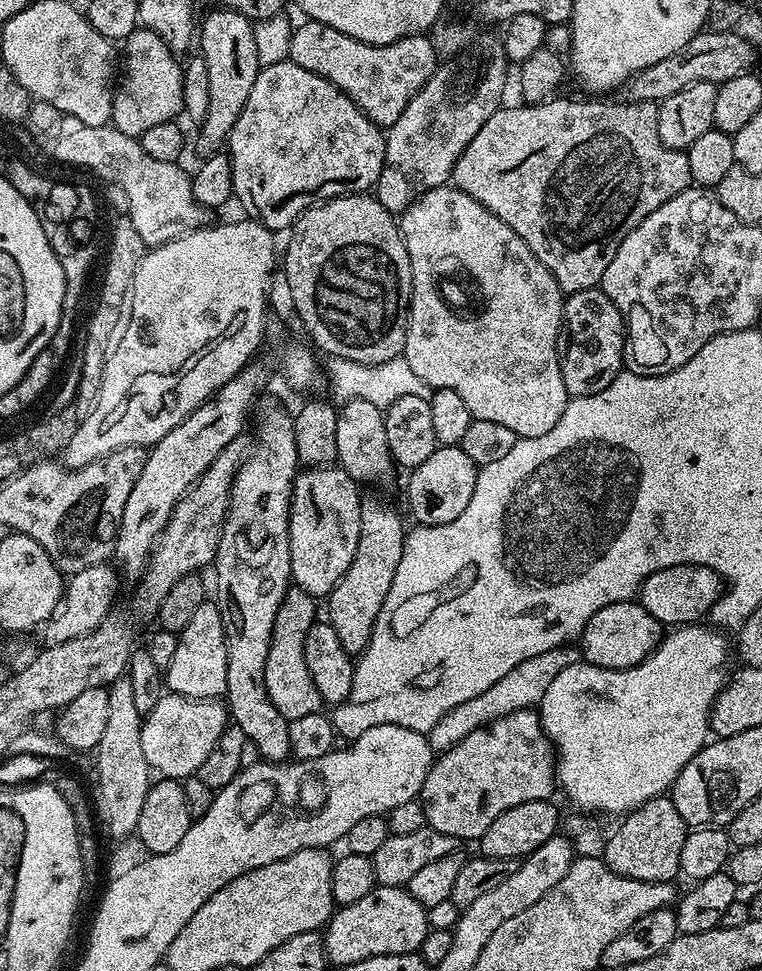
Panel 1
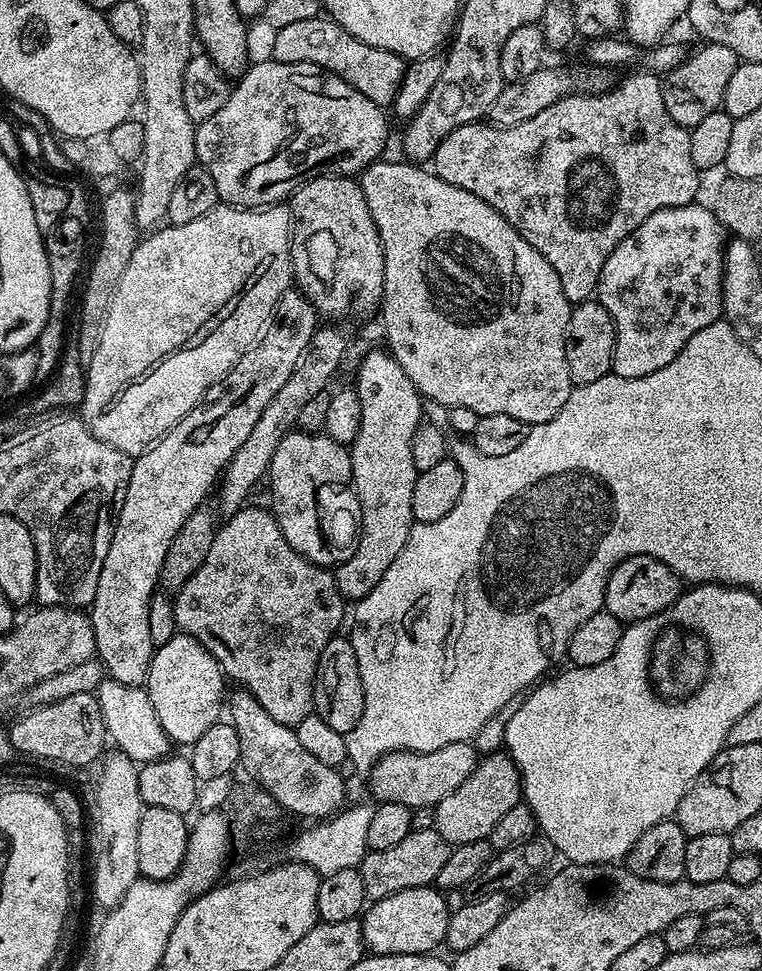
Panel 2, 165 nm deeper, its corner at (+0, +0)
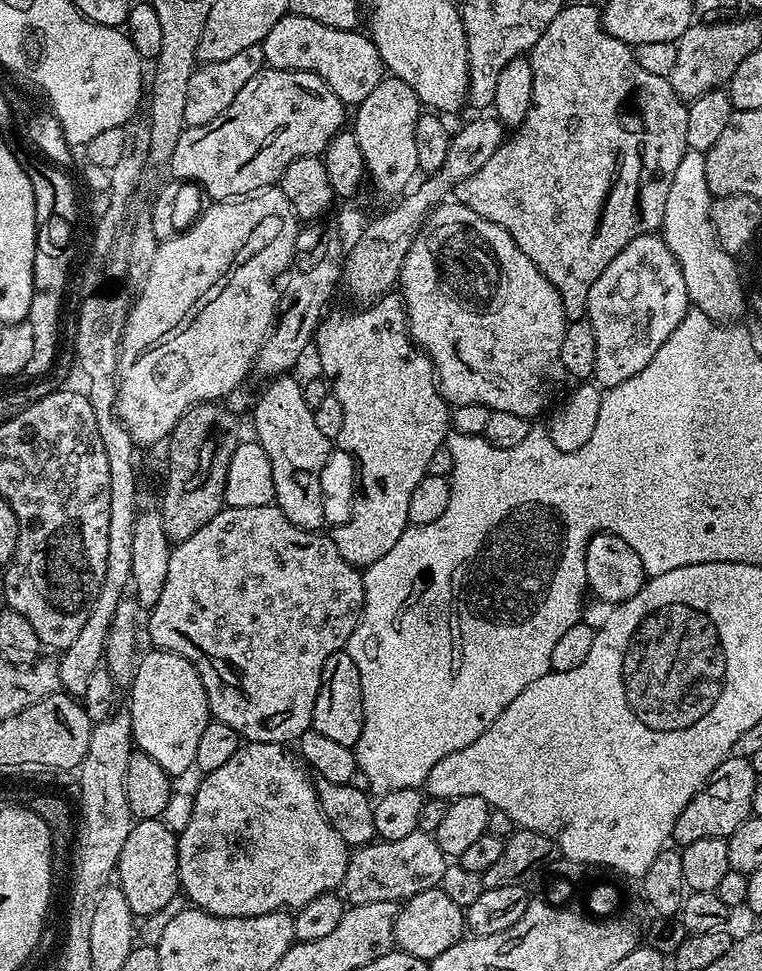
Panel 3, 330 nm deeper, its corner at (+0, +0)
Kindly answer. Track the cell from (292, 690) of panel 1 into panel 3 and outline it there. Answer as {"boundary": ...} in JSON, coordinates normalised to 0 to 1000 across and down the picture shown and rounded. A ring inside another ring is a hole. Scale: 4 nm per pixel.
{"boundary":[[[361,518],[349,521],[312,521],[311,523],[301,523],[295,521],[290,527],[281,529],[281,533],[276,533],[276,538],[270,538],[270,542],[265,542],[265,546],[260,546],[260,550],[249,550],[249,554],[235,557],[227,563],[223,571],[223,584],[218,590],[218,604],[213,607],[213,613],[207,616],[207,620],[193,631],[194,634],[194,655],[199,658],[198,666],[211,671],[227,671],[228,674],[239,674],[239,678],[244,678],[260,690],[260,694],[265,698],[265,706],[270,711],[270,719],[273,720],[273,732],[280,738],[291,744],[297,744],[297,748],[302,748],[302,752],[307,752],[322,763],[332,766],[371,766],[374,768],[392,763],[392,760],[400,753],[409,749],[409,736],[412,735],[412,723],[417,719],[417,706],[423,702],[423,686],[428,686],[428,678],[433,678],[433,674],[448,670],[455,664],[458,657],[465,653],[465,649],[470,645],[472,634],[478,630],[478,595],[474,586],[467,585],[459,579],[454,579],[454,575],[449,575],[449,571],[444,571],[444,562],[436,556],[434,551],[427,550],[424,547],[408,548],[396,542],[386,542],[386,538],[381,538],[381,533],[375,533],[375,529],[370,529],[370,525],[364,523]]]}

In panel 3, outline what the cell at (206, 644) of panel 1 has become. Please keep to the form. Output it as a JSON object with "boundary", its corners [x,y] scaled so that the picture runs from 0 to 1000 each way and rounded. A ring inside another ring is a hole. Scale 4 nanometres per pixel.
{"boundary":[[[194,669],[182,677],[173,693],[173,718],[165,732],[173,745],[173,760],[182,773],[197,777],[222,799],[235,801],[257,785],[260,764],[276,740],[270,711],[260,690],[239,674]]]}

